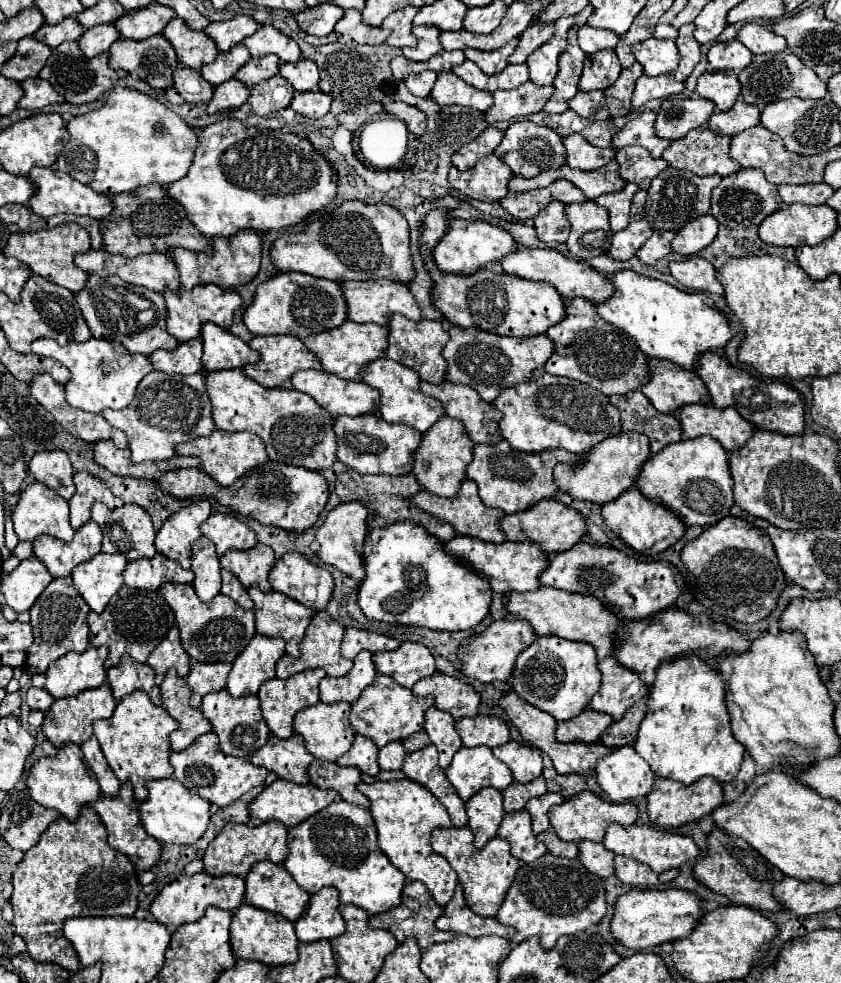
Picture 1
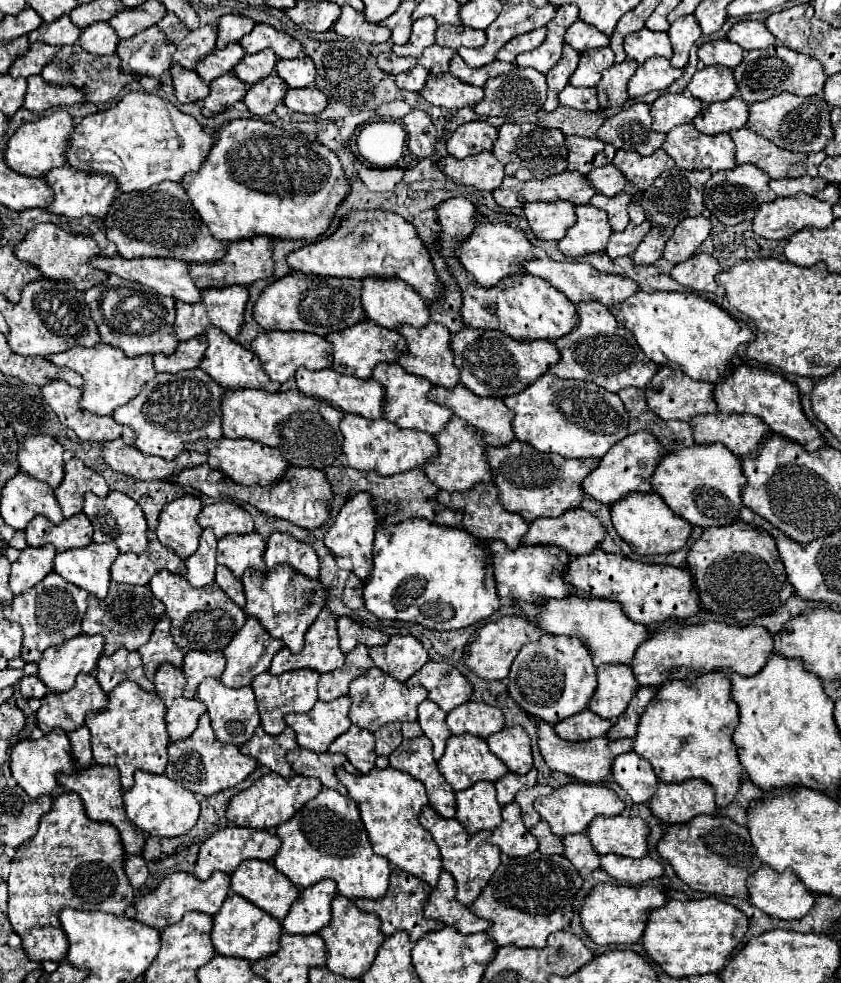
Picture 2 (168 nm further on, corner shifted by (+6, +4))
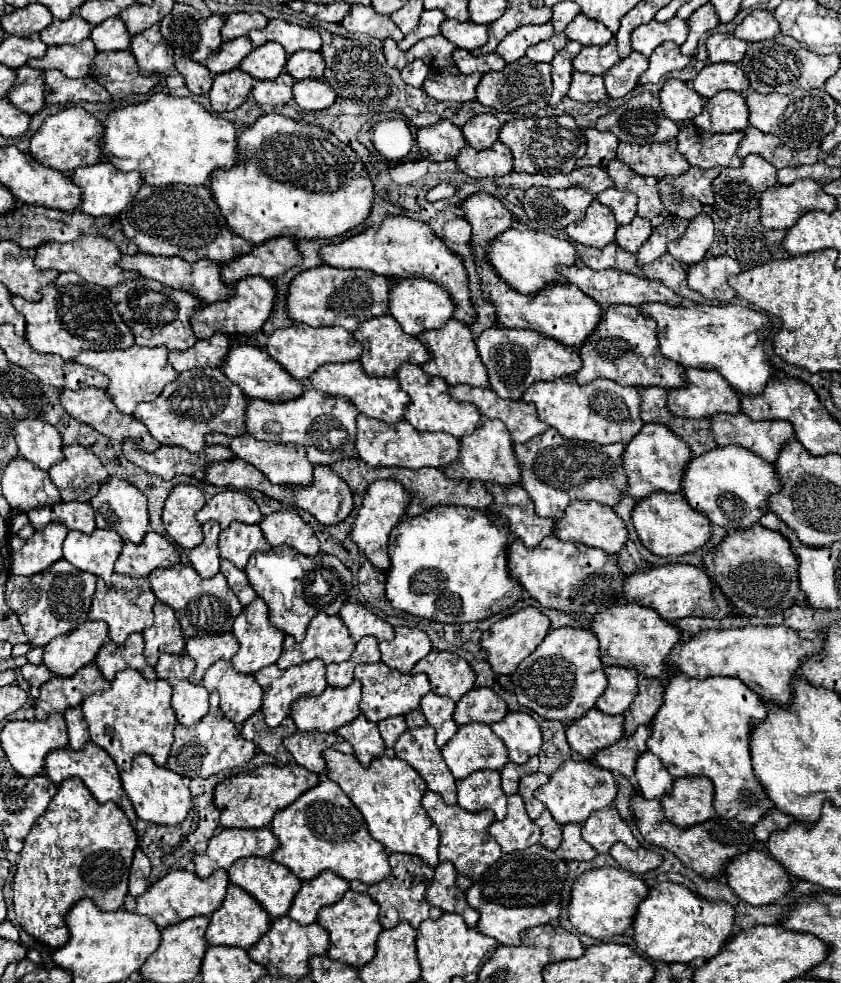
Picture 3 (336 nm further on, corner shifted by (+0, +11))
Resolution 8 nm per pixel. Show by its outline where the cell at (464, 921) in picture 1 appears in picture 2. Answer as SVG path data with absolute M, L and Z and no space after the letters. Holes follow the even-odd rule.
M443 871L439 879L439 887L433 889L429 903L425 905L425 917L437 919L449 927L455 927L459 933L465 933L465 935L487 931L491 923L487 923L485 919L479 919L469 907L461 905L455 899L455 891L457 891L455 879L447 871Z

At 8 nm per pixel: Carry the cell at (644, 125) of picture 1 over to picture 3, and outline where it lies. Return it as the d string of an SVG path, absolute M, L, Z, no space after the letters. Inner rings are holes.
M649 92L633 96L627 102L623 102L621 106L617 106L613 112L609 112L607 116L601 116L597 120L597 130L609 130L621 142L631 142L631 144L663 142L663 140L671 140L671 138L675 138L679 134L677 124L663 114L663 110L659 106L659 98L649 94Z

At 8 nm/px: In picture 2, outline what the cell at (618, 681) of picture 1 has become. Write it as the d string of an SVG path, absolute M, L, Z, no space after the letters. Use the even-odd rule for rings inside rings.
M627 665L597 667L597 689L589 699L589 709L605 719L617 719L637 693L639 683Z

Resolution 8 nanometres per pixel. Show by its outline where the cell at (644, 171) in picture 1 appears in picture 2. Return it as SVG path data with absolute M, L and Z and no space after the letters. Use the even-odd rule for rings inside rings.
M619 149L615 153L613 165L637 191L645 191L653 179L657 179L657 175L661 175L665 169L675 167L675 161L663 149L655 151L653 155L639 155L635 151Z

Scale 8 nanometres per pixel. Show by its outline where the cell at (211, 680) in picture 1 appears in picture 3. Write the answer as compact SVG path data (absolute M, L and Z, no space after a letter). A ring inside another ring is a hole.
M223 632L223 634L213 634L213 636L193 636L187 638L187 646L185 652L187 656L191 656L197 666L191 674L191 682L199 684L205 676L205 670L217 662L217 660L231 660L233 654L237 652L239 642L231 632Z

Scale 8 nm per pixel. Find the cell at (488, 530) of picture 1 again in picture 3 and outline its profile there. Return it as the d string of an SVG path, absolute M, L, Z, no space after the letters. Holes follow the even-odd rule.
M487 484L487 490L493 494L495 504L487 508L491 514L501 514L507 518L511 534L521 538L525 546L539 546L545 536L551 536L555 520L541 518L535 514L533 500L521 486L495 486Z

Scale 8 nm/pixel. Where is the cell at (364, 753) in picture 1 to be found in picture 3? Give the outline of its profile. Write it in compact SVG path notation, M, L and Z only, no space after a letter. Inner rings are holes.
M363 714L359 718L355 718L353 722L337 728L335 734L353 746L353 752L363 768L367 768L373 758L383 756L385 744L379 734L379 728L377 728L377 724L369 722Z

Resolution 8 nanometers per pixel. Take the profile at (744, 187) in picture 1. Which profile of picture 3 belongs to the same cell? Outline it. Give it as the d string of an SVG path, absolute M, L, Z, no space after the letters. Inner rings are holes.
M751 154L741 168L723 168L713 180L715 202L729 214L749 212L759 206L759 196L777 184L777 168L765 158Z

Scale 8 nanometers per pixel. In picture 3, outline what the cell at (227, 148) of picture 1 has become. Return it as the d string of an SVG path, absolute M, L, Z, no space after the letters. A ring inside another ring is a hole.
M279 114L261 116L253 126L241 132L235 168L215 172L209 188L221 212L227 216L229 228L247 238L253 246L279 236L291 236L295 240L329 240L363 224L373 206L371 176L363 160L347 144L319 126L301 124Z

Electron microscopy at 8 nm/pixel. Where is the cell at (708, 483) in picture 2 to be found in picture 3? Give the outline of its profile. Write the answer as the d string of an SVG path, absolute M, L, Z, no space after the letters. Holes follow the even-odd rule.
M731 446L715 448L699 458L693 458L687 464L681 492L695 510L707 514L711 524L745 530L769 512L769 496L777 494L781 490L779 486L779 476L773 464L753 452L747 452L745 448Z

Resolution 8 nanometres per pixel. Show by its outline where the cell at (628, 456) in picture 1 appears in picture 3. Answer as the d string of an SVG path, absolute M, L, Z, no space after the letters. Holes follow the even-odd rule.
M643 424L639 434L625 446L623 464L629 478L627 494L635 500L643 500L653 492L679 492L685 468L691 460L691 450L685 440L663 424Z

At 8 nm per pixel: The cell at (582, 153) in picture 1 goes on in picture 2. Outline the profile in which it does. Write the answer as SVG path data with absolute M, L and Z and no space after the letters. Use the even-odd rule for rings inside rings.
M565 137L565 145L569 149L567 171L579 171L581 175L587 175L601 165L609 165L617 151L609 143L585 137Z

